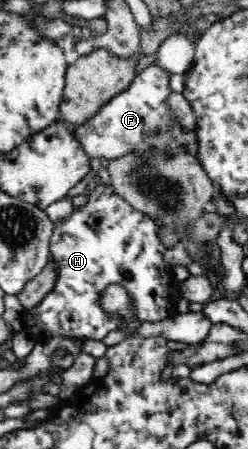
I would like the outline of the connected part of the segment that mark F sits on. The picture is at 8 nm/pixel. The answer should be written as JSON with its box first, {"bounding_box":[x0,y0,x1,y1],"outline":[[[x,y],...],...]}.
{"bounding_box":[73,62,198,161],"outline":[[[152,62],[135,76],[127,90],[116,95],[89,122],[76,126],[73,134],[85,149],[89,160],[106,158],[110,161],[134,150],[144,157],[144,154],[153,147],[165,155],[187,149],[191,155],[198,158],[196,129],[182,130],[172,119],[167,101],[172,94],[171,87],[169,87],[170,75],[170,72],[159,68]]]}

